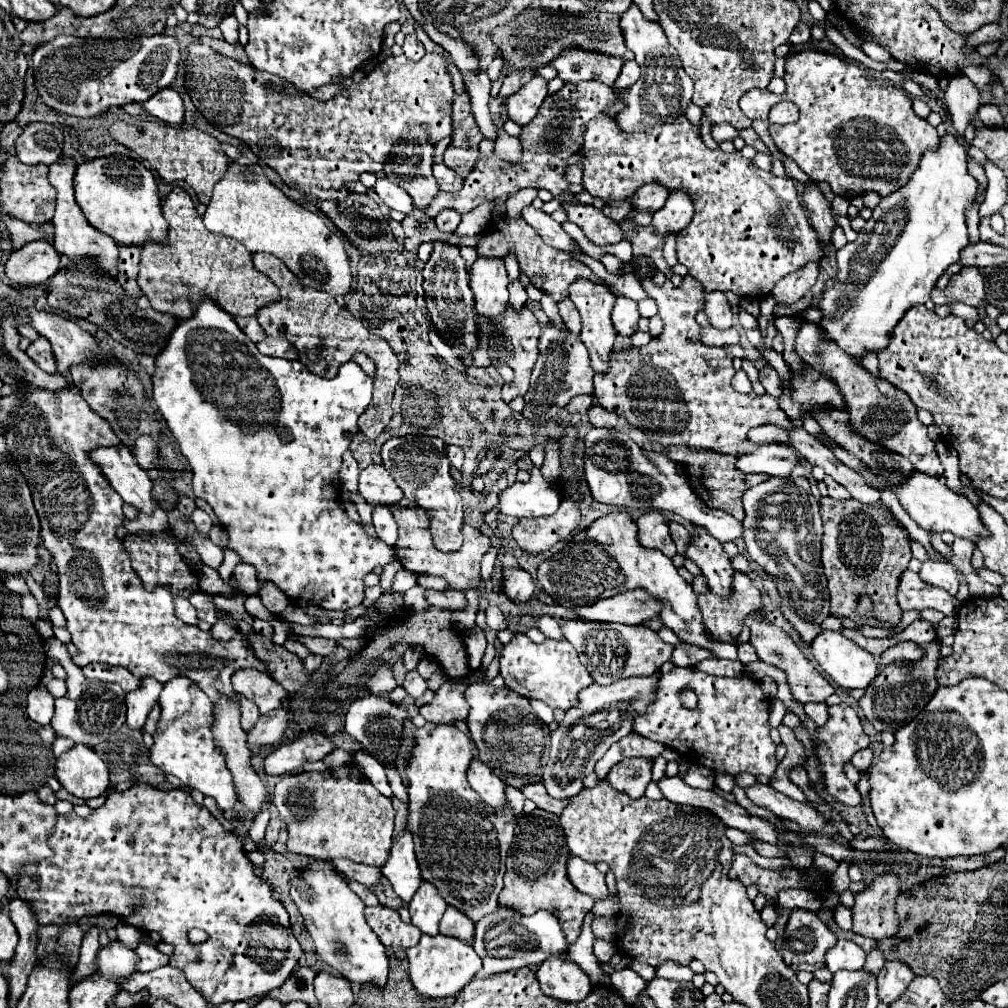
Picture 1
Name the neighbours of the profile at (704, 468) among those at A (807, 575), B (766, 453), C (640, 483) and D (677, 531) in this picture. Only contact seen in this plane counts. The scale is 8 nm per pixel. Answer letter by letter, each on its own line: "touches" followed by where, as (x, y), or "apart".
A: touches (743, 505)
B: touches (737, 466)
C: touches (705, 503)
D: apart

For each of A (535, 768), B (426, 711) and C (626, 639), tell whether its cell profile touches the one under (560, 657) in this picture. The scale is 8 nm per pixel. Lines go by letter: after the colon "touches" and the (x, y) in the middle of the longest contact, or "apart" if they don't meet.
A: touches (516, 692)
B: apart
C: touches (579, 659)

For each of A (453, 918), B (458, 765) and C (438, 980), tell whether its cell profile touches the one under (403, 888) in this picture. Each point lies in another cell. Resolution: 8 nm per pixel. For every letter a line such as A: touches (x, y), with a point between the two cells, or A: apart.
A: apart
B: touches (414, 852)
C: apart

